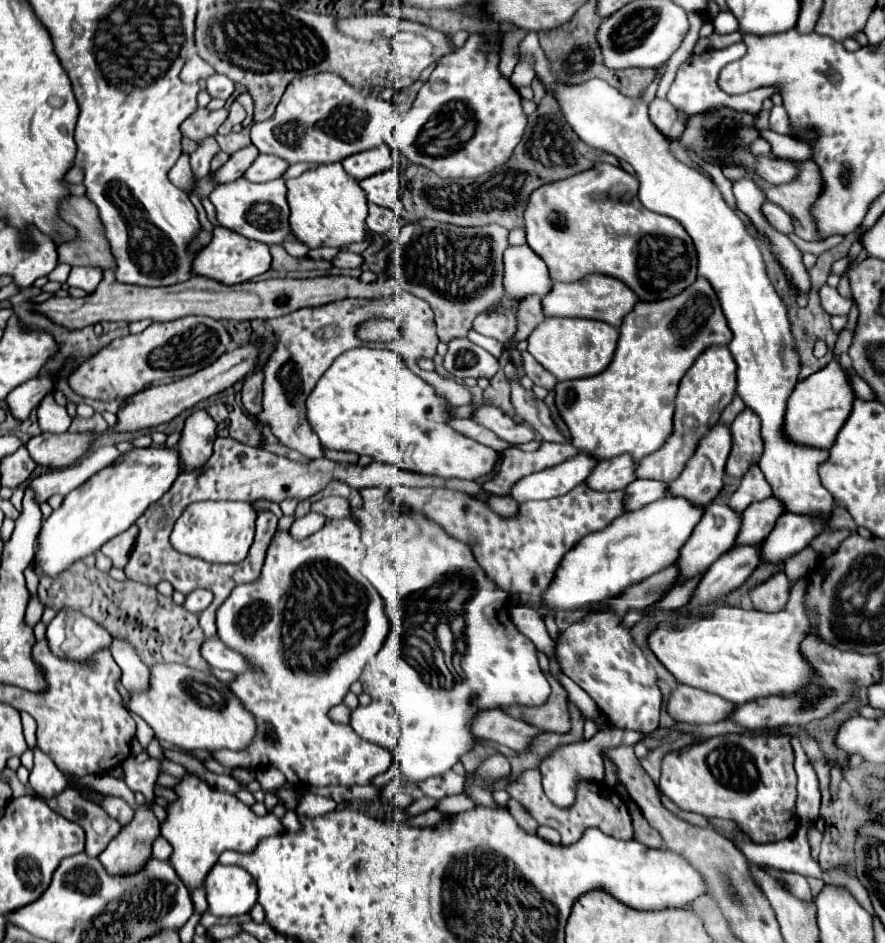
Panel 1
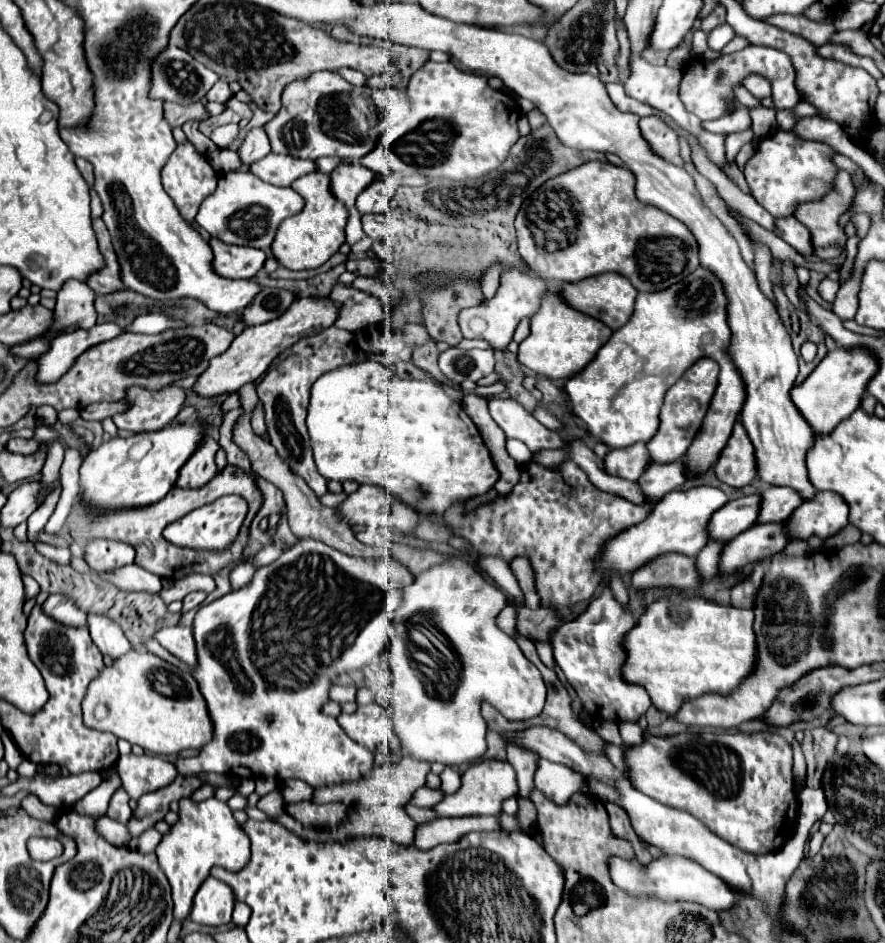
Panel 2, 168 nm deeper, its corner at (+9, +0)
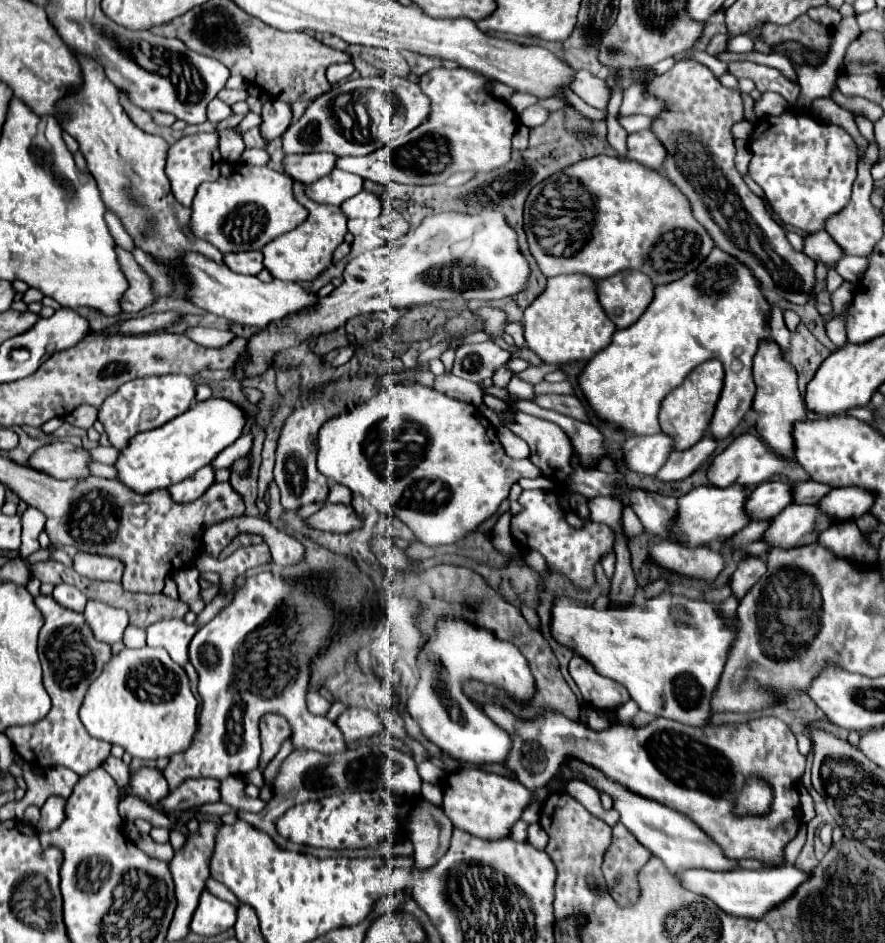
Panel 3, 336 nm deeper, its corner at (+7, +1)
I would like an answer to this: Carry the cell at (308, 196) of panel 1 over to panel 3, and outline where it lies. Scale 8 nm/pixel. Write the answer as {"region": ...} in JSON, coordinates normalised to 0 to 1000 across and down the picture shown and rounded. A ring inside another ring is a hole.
{"region":[[[332,193],[332,208],[334,212],[348,223],[348,231],[332,244],[314,250],[305,259],[296,263],[298,269],[298,282],[305,286],[305,291],[314,297],[323,299],[337,299],[337,297],[355,297],[364,286],[368,286],[375,280],[375,269],[377,265],[389,257],[391,250],[391,227],[386,225],[384,218],[373,218],[373,216],[357,216],[355,212],[348,210],[344,204],[341,193]]]}

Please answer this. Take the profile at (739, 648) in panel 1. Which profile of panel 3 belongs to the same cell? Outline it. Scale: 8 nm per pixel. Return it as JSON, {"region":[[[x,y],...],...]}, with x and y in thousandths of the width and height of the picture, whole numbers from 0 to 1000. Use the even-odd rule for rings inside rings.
{"region":[[[748,628],[746,632],[734,634],[728,643],[714,641],[707,645],[687,647],[653,643],[653,638],[644,638],[633,632],[628,634],[624,647],[624,672],[633,683],[644,685],[649,694],[660,696],[673,710],[680,713],[680,717],[707,727],[714,742],[723,749],[725,755],[750,759],[777,770],[793,770],[795,759],[802,757],[805,730],[811,725],[823,700],[823,691],[832,681],[832,645],[834,636],[829,632],[820,634],[814,641],[805,641],[784,638],[773,632]]]}

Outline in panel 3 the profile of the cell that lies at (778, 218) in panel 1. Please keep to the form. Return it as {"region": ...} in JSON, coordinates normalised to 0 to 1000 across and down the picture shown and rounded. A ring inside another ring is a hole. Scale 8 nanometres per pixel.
{"region":[[[933,244],[918,246],[908,252],[908,269],[915,271],[920,278],[931,278],[931,280],[942,280],[954,271]]]}

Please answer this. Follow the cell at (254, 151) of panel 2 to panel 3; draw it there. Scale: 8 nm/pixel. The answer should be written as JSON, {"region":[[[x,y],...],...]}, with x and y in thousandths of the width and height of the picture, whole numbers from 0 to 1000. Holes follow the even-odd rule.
{"region":[[[303,106],[296,115],[294,142],[301,151],[307,151],[321,142],[321,136],[325,136],[328,129],[330,129],[328,110],[321,110],[314,106]]]}

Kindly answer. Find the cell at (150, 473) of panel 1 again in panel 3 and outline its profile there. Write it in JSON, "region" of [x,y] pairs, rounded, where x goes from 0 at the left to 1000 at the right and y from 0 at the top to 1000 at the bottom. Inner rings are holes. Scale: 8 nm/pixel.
{"region":[[[235,422],[231,426],[221,426],[212,437],[199,441],[181,454],[158,458],[147,464],[145,473],[133,479],[133,488],[129,492],[133,501],[133,509],[156,524],[169,524],[181,517],[192,517],[199,511],[217,505],[228,494],[237,492],[258,471],[262,471],[276,452],[276,437],[253,424],[253,422]]]}

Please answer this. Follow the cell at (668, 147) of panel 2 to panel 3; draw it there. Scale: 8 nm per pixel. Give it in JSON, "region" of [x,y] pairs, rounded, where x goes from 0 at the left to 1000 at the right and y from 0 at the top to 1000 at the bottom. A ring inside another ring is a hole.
{"region":[[[723,138],[710,144],[710,168],[728,174],[734,180],[750,182],[753,157],[737,138]]]}

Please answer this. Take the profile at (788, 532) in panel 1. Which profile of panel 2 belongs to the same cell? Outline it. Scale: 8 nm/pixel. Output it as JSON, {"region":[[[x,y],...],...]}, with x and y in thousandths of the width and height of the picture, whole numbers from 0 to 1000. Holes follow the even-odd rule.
{"region":[[[924,521],[895,544],[888,565],[893,572],[913,572],[915,567],[936,572],[954,557],[958,557],[958,533],[947,523]]]}

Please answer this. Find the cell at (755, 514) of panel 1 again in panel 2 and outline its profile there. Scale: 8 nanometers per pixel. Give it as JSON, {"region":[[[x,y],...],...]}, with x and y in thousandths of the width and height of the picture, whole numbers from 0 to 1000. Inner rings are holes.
{"region":[[[868,516],[866,521],[861,521],[861,540],[856,555],[888,552],[888,548],[893,548],[902,536],[906,536],[906,527],[899,519]]]}

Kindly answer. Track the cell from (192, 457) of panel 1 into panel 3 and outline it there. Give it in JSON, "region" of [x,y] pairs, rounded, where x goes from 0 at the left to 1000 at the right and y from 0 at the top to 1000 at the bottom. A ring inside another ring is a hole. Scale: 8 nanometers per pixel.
{"region":[[[235,492],[226,496],[217,507],[206,509],[203,513],[197,513],[190,522],[194,522],[194,528],[199,532],[217,532],[226,528],[240,513],[242,513],[242,496]]]}

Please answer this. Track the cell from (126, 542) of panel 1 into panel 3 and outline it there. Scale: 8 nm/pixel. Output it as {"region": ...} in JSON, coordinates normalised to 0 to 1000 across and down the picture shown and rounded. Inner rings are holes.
{"region":[[[88,585],[84,590],[84,602],[97,613],[106,615],[124,615],[124,617],[136,617],[140,598],[127,590],[113,590],[113,587],[99,587],[99,585]]]}

